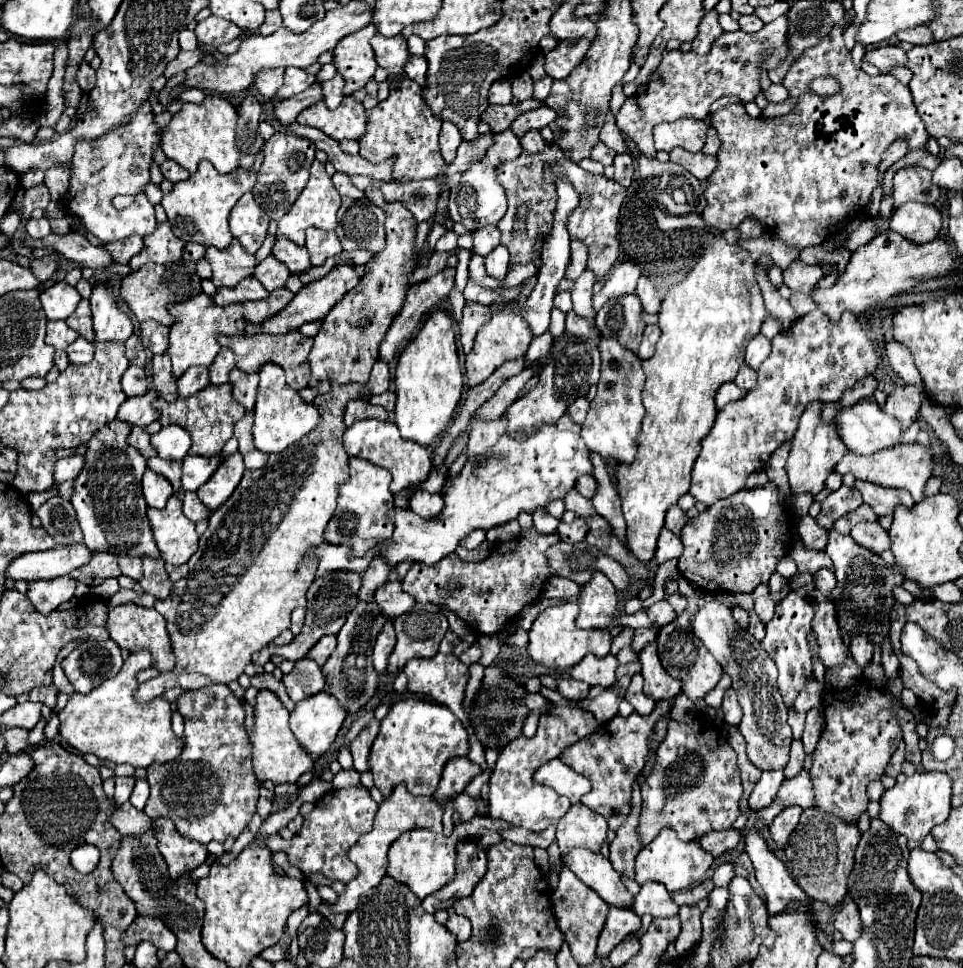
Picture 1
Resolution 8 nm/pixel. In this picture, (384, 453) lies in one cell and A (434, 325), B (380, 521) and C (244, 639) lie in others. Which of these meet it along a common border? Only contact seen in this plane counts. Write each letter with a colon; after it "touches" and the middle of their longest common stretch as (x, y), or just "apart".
A: touches (406, 438)
B: touches (379, 466)
C: touches (343, 443)

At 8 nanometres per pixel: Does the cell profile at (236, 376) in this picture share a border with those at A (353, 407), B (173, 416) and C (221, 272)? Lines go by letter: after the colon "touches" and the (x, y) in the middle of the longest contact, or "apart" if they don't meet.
A: apart
B: touches (235, 398)
C: apart

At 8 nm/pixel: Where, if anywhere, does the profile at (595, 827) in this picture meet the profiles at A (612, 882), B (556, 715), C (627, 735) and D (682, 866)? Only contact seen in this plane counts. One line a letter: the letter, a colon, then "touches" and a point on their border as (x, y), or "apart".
A: touches (581, 846)
B: touches (564, 814)
C: touches (596, 812)
D: apart

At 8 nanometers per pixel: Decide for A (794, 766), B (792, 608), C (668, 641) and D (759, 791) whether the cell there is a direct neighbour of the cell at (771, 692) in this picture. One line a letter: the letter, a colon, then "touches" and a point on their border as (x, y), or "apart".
A: touches (788, 754)
B: touches (777, 674)
C: touches (707, 649)
D: touches (772, 768)

